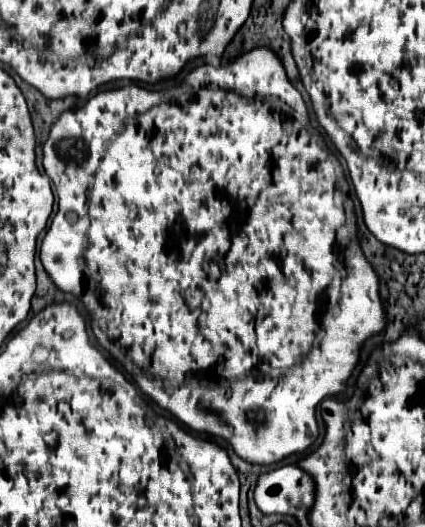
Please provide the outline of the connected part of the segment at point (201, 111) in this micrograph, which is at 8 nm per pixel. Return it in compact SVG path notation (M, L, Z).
M257 47L255 51L243 53L235 61L231 61L227 65L209 63L209 65L197 67L187 77L187 81L183 85L179 85L179 87L169 87L165 91L147 91L147 89L137 87L137 85L125 85L125 87L115 89L115 91L97 93L83 107L79 107L77 113L63 113L61 115L61 119L51 129L51 135L49 135L49 139L47 139L45 147L43 147L43 153L45 153L43 155L45 173L51 177L51 181L55 183L55 189L57 189L59 211L53 217L51 227L47 229L47 233L43 237L41 261L43 261L47 273L51 275L51 279L55 281L55 285L59 289L75 293L77 297L81 297L81 301L85 303L85 307L91 313L91 329L93 329L101 349L105 349L111 357L115 357L127 369L127 373L131 373L135 377L135 381L141 387L141 391L145 391L151 399L155 399L163 409L171 411L181 423L185 423L193 431L211 433L215 437L227 439L233 445L235 453L243 461L257 463L257 465L271 465L271 463L277 463L277 461L281 461L283 457L287 457L291 453L305 451L319 435L319 427L317 427L317 419L315 419L315 407L319 405L321 399L325 399L329 395L337 395L337 393L343 391L345 381L349 379L351 371L357 365L361 343L367 337L371 337L373 333L379 333L385 327L385 311L383 311L383 305L381 305L381 299L379 299L379 279L377 279L373 267L369 265L369 261L365 259L365 255L363 255L363 251L359 247L359 241L357 241L357 225L355 225L353 201L349 199L349 185L347 185L343 167L339 165L337 157L333 157L333 151L327 147L327 143L321 139L321 135L311 127L305 101L303 101L301 93L287 79L279 57L273 51L269 51L267 47Z

